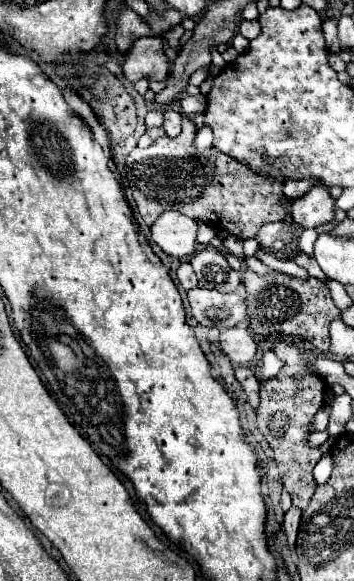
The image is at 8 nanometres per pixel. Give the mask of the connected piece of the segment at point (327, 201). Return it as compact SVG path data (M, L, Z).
M319 182L301 198L291 202L291 218L303 228L315 228L335 218L335 198Z

